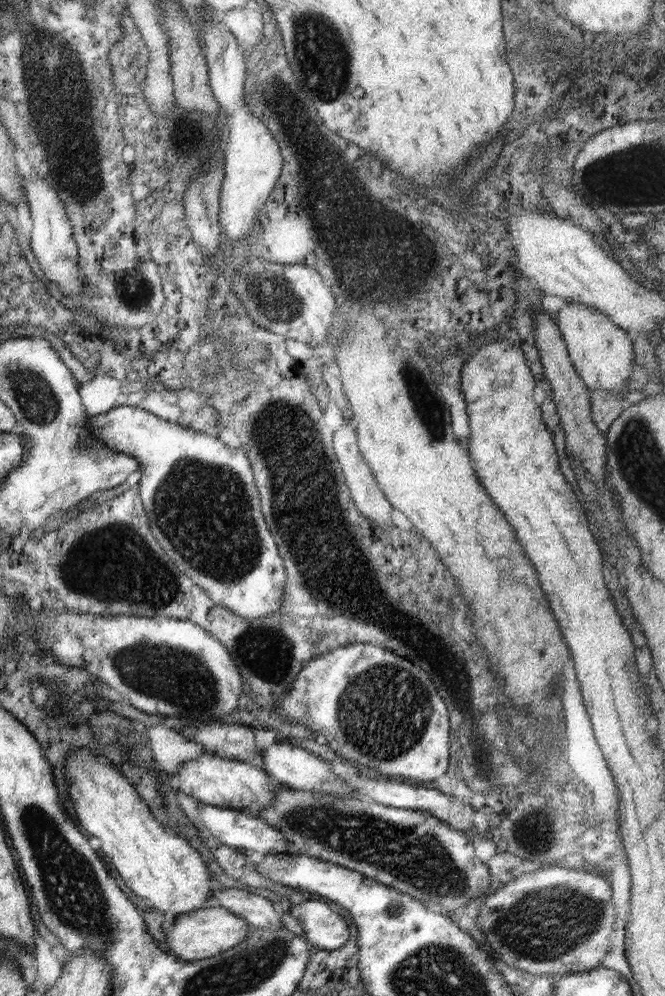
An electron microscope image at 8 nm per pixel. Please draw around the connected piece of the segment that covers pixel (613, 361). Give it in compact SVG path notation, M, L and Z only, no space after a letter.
M567 302L566 306L553 314L553 318L567 344L570 360L586 386L591 391L610 391L624 400L630 392L626 381L636 367L633 340L628 332L614 324L600 310L580 302Z

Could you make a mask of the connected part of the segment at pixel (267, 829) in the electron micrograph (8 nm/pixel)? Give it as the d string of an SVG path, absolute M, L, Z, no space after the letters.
M202 804L198 809L198 816L200 822L205 824L207 834L218 839L220 843L242 850L254 850L260 854L286 854L290 851L291 842L280 830L270 826L266 820L252 817L247 812Z

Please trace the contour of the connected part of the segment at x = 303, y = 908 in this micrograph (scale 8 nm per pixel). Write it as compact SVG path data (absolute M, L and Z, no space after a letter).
M315 899L300 900L300 902L292 900L288 912L302 925L305 940L311 942L316 950L336 950L348 940L350 935L348 922L338 912L331 910L327 903Z

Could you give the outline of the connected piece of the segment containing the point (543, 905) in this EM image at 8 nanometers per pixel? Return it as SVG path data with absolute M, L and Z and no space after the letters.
M542 868L527 872L502 888L485 895L477 918L478 928L490 939L489 945L494 959L504 961L530 974L550 973L563 977L571 972L589 971L601 966L612 945L611 934L615 923L612 895L611 883L599 873L589 870Z

